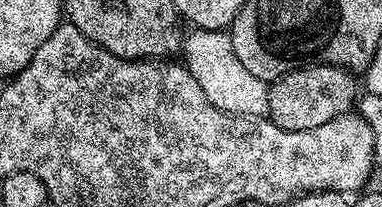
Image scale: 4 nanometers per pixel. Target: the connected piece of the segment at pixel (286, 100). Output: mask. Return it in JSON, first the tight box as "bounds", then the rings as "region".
{"bounds":[269,65,357,131],"region":[[[305,65],[302,69],[293,69],[284,77],[270,82],[269,120],[285,131],[309,131],[313,127],[321,127],[321,123],[329,123],[329,119],[337,119],[343,113],[350,113],[357,105],[355,93],[356,74],[352,70],[344,69],[341,65]]]}

